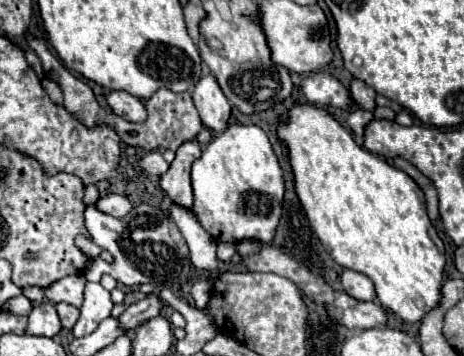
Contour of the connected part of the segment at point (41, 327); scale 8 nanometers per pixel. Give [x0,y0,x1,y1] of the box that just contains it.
[27,302,61,336]

